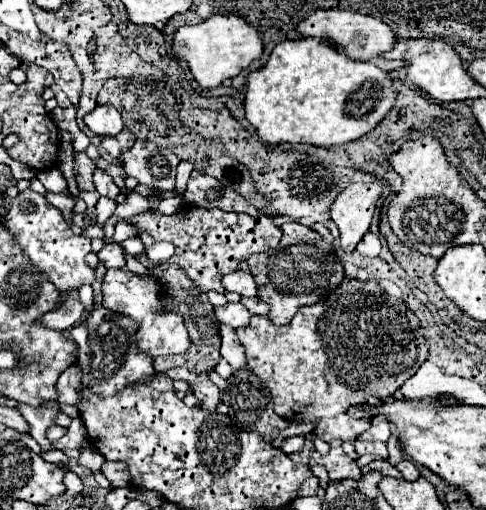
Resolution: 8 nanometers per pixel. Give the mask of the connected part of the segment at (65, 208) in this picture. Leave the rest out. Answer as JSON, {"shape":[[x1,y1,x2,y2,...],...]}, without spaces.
{"shape":[[68,192,68,194,46,194,46,198,48,198,50,204,60,204,58,208,60,208,62,216,66,216,68,220,72,220,76,202,74,202,74,196,72,196,70,192]]}

